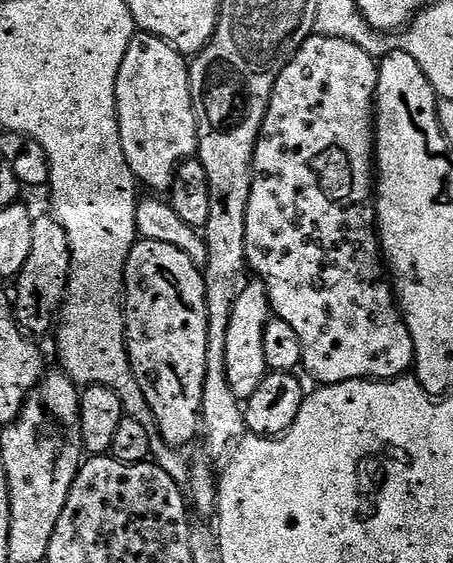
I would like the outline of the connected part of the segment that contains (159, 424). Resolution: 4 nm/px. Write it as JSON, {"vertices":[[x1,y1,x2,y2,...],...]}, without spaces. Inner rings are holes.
{"vertices":[[137,240,128,252,128,258,124,263,124,291,122,294,122,308,124,311,124,346,128,348,128,362,132,368,134,379,138,387,142,389,142,395,152,412,154,429,160,432,159,439,165,446,175,451,183,450,183,445,191,443,192,439,197,438,198,426,201,423,201,409,203,407,203,385,207,373,207,349,210,346,210,332,208,329,208,303,204,300,204,279,203,276,192,266,193,258,187,252,178,250,168,243,154,242,148,240]]}

